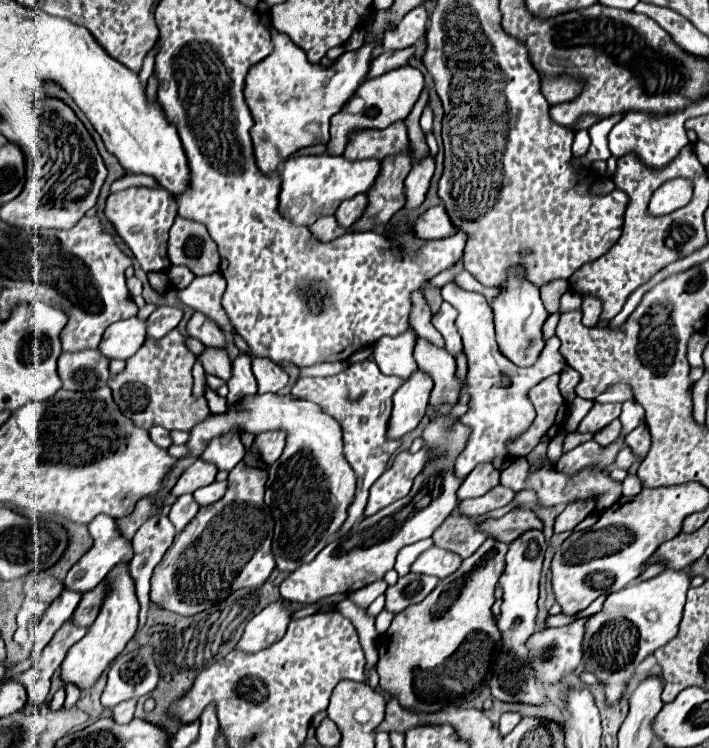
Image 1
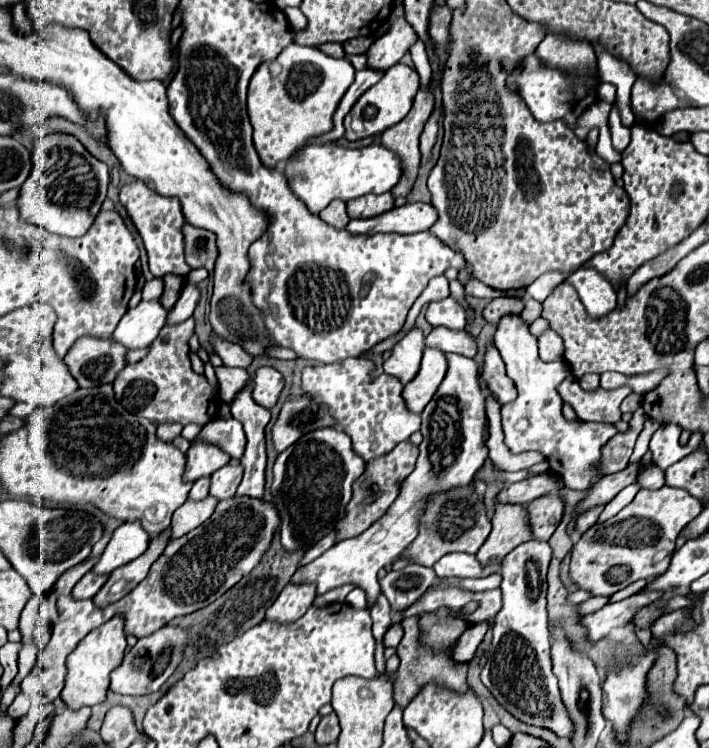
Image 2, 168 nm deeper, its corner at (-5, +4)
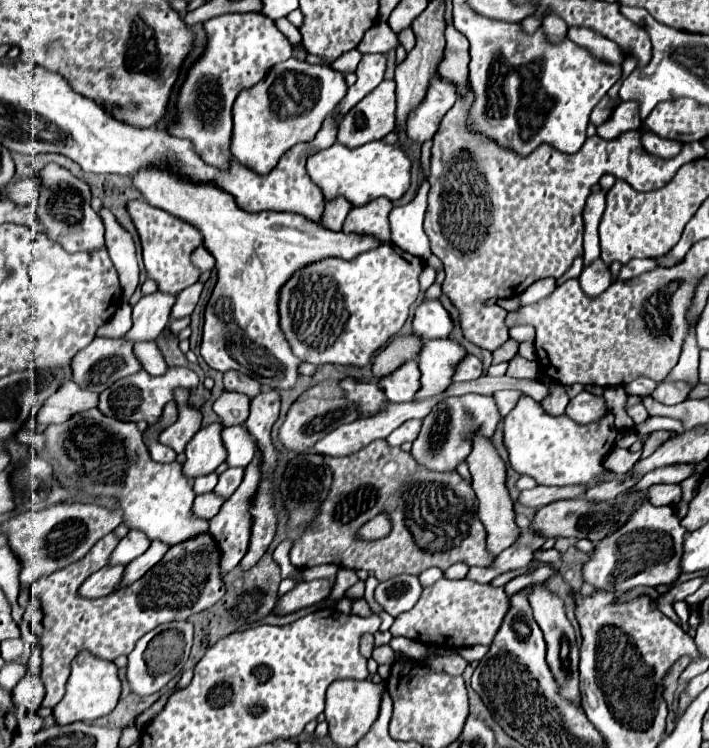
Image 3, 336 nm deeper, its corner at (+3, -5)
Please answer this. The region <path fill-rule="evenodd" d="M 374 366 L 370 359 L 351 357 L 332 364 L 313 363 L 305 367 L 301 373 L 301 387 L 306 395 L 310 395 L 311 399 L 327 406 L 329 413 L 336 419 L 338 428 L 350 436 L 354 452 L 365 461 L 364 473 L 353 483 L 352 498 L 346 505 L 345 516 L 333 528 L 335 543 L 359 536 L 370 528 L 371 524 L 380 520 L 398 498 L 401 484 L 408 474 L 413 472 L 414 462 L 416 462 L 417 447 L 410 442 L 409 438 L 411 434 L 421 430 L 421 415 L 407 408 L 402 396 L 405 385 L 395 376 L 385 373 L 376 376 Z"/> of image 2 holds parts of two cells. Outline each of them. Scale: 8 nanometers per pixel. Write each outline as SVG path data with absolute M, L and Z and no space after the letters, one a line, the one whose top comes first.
M351 357L332 364L313 363L301 373L301 387L306 395L327 406L338 428L350 436L354 452L364 461L386 455L421 430L421 415L411 412L402 396L405 385L395 376L376 376L374 366L370 359Z
M406 440L396 445L390 452L386 452L386 455L365 461L364 473L353 483L352 498L346 505L345 516L333 528L335 543L359 536L370 528L371 524L383 517L398 498L404 479L414 470L416 448L410 440Z

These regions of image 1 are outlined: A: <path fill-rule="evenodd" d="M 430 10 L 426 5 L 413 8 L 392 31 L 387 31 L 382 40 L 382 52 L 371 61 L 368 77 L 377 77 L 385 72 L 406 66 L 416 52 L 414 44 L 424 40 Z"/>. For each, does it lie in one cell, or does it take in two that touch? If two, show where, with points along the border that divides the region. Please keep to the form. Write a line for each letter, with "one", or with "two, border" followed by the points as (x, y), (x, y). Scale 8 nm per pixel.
A: two, border (413, 47), (398, 48), (384, 49)

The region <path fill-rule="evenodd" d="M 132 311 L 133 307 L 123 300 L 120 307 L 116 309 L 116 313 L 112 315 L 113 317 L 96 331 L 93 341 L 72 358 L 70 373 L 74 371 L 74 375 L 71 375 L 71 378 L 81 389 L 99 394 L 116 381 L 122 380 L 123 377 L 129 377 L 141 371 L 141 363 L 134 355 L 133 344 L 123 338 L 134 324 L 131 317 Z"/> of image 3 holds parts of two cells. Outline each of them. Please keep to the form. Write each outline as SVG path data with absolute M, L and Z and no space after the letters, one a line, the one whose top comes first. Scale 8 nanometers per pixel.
M123 300L113 317L99 327L95 336L120 339L132 328L133 307Z
M94 336L93 341L72 358L70 373L74 371L74 375L71 375L71 378L81 389L87 389L97 394L102 393L116 381L122 380L123 377L129 377L129 375L141 371L141 363L134 354L133 344L124 338Z

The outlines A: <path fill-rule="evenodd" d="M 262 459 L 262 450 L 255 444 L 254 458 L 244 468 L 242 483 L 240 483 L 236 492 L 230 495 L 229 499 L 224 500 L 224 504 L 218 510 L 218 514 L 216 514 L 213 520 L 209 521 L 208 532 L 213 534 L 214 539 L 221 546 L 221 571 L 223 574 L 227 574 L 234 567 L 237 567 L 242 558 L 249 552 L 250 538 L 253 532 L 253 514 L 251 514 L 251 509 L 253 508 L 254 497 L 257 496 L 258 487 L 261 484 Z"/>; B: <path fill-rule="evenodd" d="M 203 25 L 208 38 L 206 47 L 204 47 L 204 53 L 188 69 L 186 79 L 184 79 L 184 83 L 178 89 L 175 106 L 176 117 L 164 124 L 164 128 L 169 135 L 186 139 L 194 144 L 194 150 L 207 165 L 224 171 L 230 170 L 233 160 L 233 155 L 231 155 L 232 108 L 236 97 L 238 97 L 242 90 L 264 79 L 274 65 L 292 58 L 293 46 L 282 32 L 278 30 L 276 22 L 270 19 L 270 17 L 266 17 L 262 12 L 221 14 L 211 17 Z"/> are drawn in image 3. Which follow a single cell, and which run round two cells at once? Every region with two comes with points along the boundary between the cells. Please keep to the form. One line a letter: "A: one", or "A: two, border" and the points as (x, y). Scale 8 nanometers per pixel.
A: one
B: one

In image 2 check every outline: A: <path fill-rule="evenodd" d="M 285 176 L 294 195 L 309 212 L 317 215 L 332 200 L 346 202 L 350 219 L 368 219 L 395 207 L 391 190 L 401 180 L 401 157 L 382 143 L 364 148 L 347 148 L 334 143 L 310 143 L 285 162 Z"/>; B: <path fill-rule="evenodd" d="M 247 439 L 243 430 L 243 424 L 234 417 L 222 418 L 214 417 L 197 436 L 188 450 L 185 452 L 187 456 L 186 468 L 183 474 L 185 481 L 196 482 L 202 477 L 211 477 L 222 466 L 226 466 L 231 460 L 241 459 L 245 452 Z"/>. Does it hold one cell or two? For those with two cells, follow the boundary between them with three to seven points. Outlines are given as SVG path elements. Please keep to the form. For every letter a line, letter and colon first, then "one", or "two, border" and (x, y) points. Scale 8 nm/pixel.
A: two, border (390, 192), (365, 193), (360, 197), (350, 199), (346, 203)
B: two, border (197, 439), (218, 445), (230, 458)

